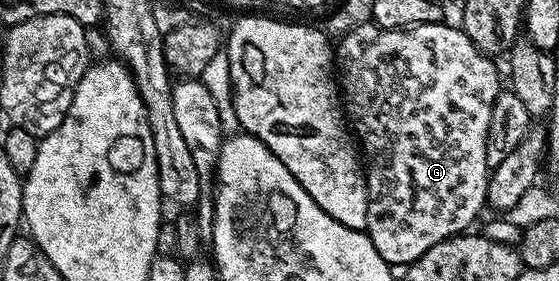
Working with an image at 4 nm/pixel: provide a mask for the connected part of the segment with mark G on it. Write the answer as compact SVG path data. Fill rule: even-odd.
M448 22L438 24L417 24L411 28L379 28L374 23L366 23L339 37L334 48L334 68L338 73L338 91L342 97L342 107L347 123L362 149L362 160L366 165L368 182L368 226L367 233L374 242L374 250L384 261L391 264L413 264L430 246L469 231L480 211L485 211L487 184L490 169L486 162L486 134L490 130L490 114L494 102L502 90L500 72L495 68L493 57L485 56L470 42L463 27L451 28Z

